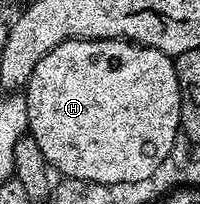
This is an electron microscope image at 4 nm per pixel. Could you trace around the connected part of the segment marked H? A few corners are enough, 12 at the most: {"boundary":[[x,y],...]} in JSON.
{"boundary":[[66,40],[25,85],[48,165],[108,186],[171,156],[172,57]]}

